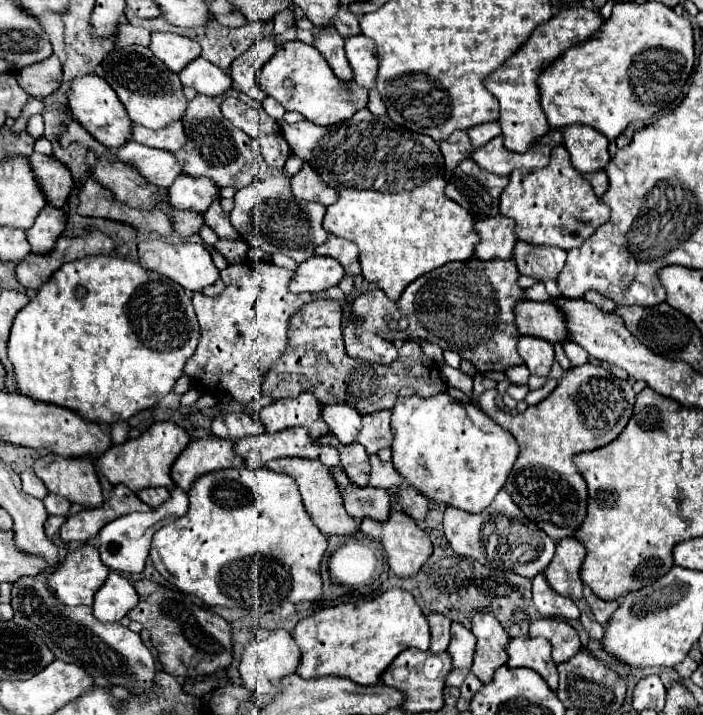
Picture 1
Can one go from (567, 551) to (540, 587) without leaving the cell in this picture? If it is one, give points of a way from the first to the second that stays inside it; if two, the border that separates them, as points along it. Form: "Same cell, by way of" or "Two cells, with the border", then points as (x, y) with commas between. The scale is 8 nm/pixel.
Two cells, with the border (544, 571), (550, 587), (566, 597), (571, 597), (572, 601), (576, 603), (581, 611), (580, 619)

